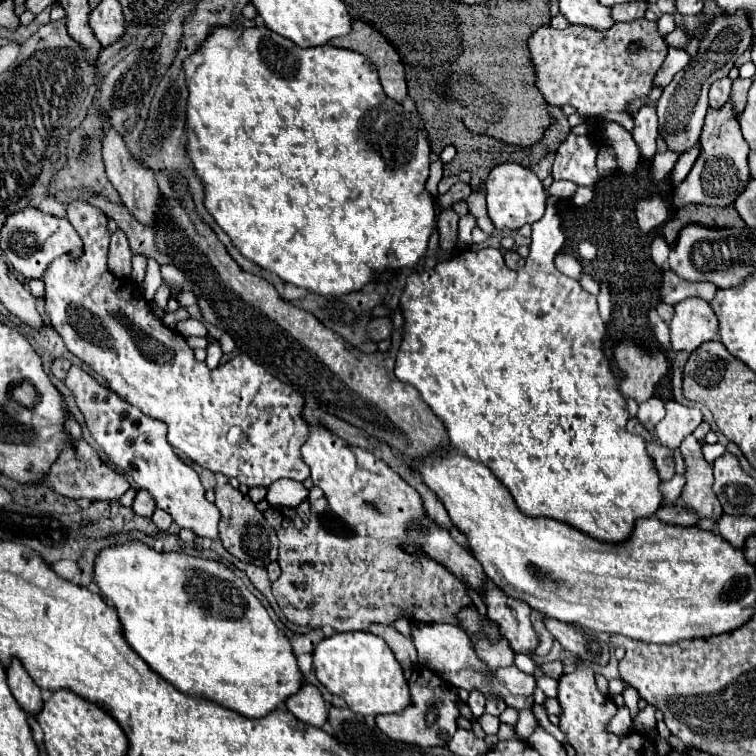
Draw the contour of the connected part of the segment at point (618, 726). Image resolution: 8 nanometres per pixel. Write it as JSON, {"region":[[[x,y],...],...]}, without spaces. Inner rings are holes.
{"region":[[[621,705],[617,709],[617,715],[611,719],[611,725],[615,725],[613,733],[629,733],[631,731],[631,715],[627,705]]]}

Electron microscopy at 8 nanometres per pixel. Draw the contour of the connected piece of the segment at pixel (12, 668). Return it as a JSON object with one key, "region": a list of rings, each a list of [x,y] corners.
{"region":[[[13,657],[13,661],[7,667],[7,683],[13,697],[23,709],[31,711],[33,715],[41,709],[41,703],[43,703],[41,689],[33,683],[29,673],[25,673],[25,667],[21,665],[21,661],[17,661],[17,657]]]}

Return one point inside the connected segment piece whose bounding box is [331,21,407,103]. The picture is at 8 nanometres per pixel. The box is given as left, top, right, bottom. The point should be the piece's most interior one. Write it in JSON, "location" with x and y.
{"location":[363,38]}

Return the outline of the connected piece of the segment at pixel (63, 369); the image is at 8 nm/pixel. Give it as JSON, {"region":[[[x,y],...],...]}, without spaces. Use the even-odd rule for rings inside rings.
{"region":[[[55,359],[53,365],[51,365],[51,371],[53,371],[53,375],[55,375],[59,381],[65,381],[69,367],[71,367],[71,361],[67,361],[67,359]]]}

